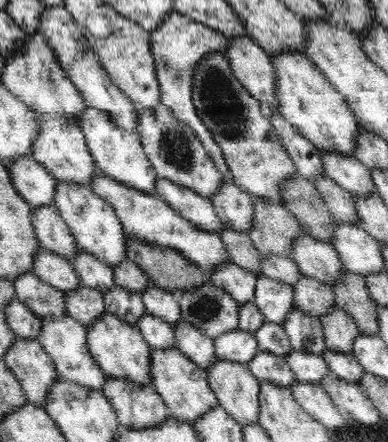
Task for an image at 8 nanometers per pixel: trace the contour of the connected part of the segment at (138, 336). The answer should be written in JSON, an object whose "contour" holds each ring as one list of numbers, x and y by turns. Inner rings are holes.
{"contour":[[105,310,99,320,87,326,87,346,107,378,122,378,137,384,151,384,151,347,136,324,129,324]]}

